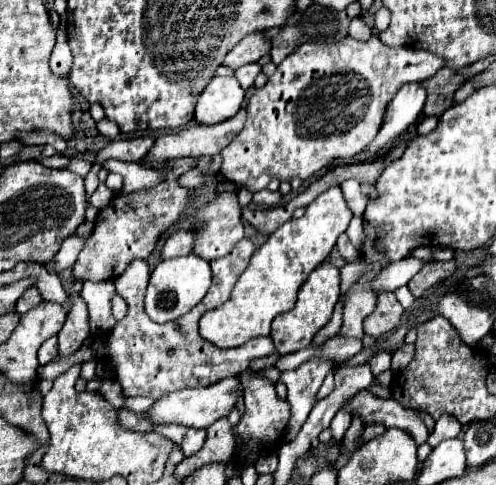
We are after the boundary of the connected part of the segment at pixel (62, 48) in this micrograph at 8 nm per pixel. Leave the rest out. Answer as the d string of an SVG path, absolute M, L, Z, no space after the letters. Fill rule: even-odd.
M63 16L59 23L52 58L50 58L50 68L60 78L68 78L68 72L72 68L72 52L70 52Z

